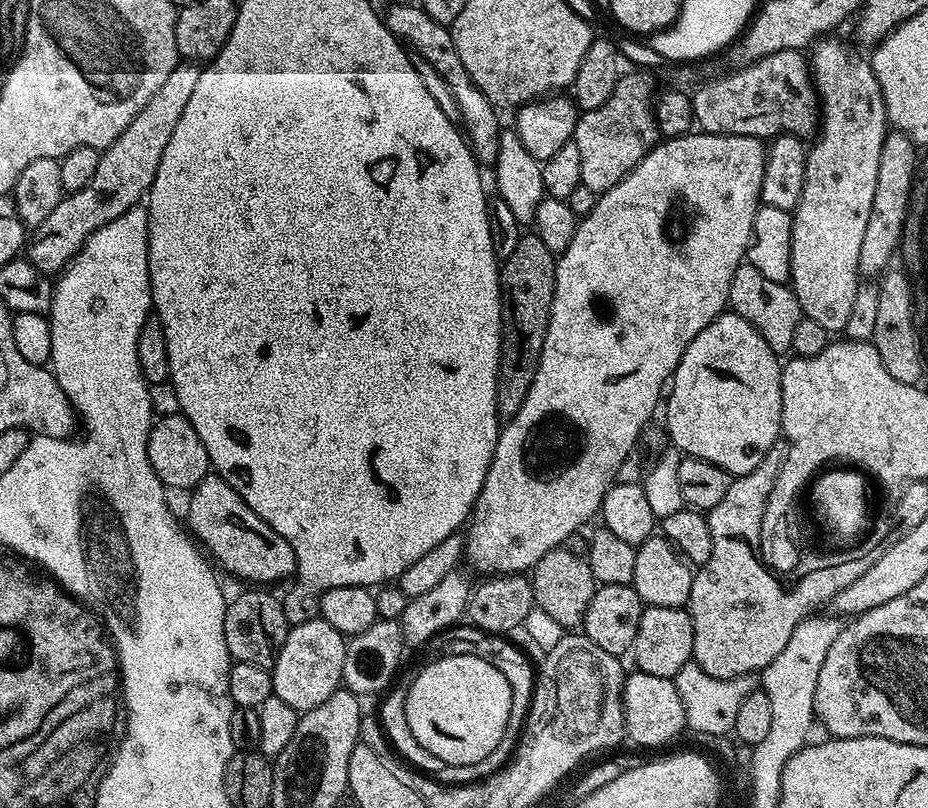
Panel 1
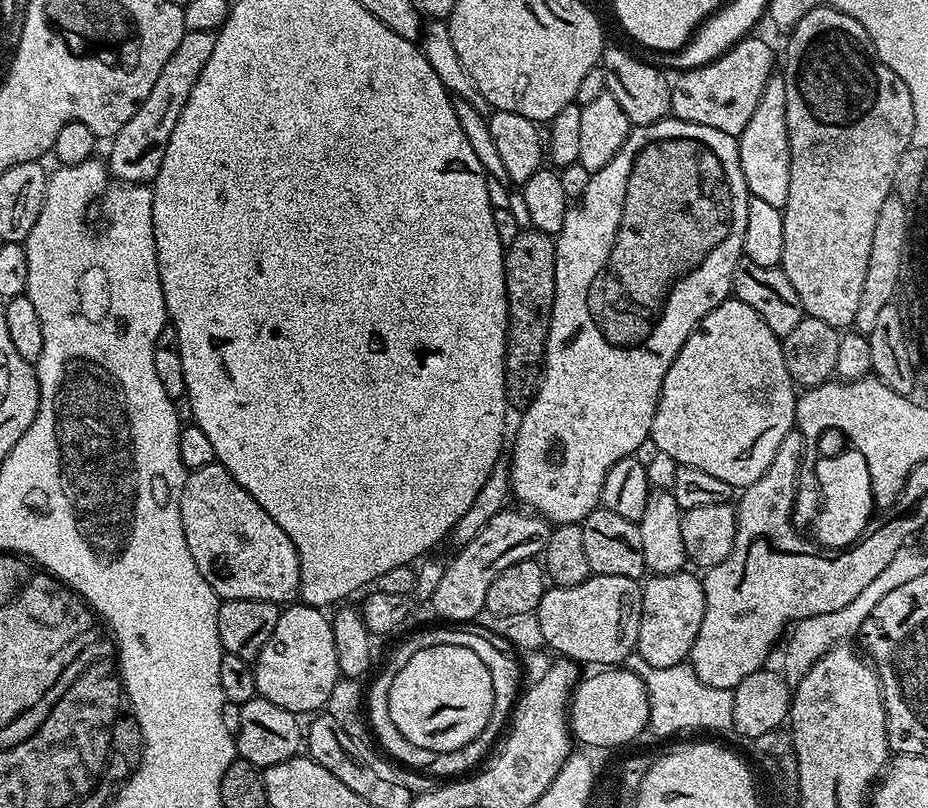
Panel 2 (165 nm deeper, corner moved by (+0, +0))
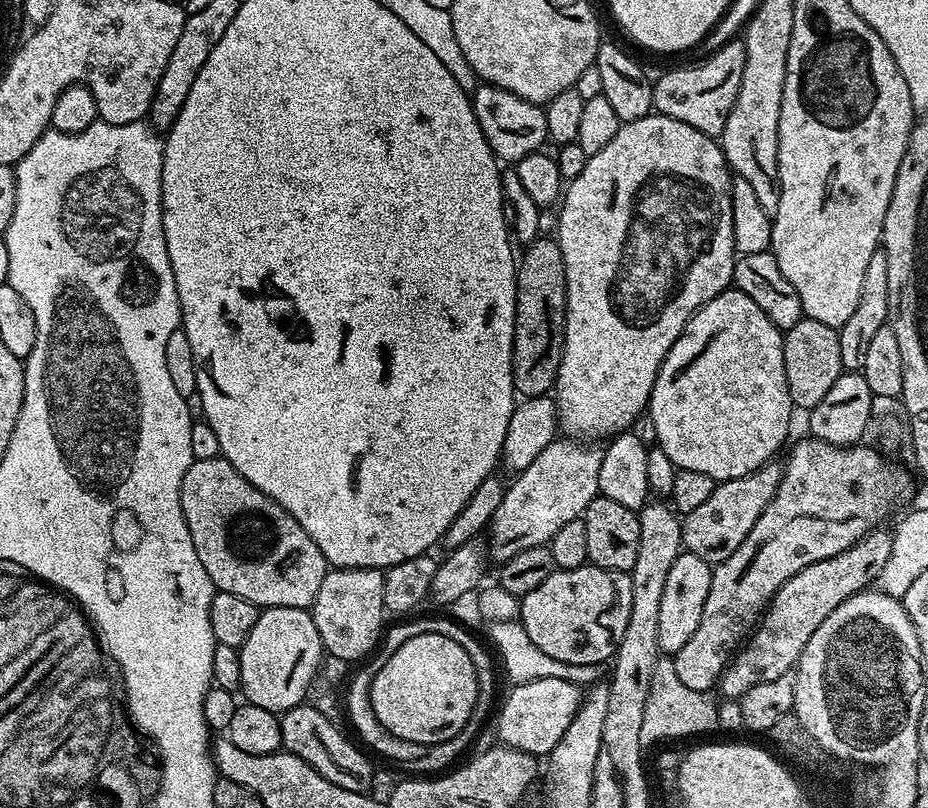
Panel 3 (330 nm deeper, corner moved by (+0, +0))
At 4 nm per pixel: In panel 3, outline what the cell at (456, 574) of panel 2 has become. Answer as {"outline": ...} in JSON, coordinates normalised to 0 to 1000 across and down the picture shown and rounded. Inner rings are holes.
{"outline":[[[600,542],[567,577],[543,606],[537,631],[532,631],[525,662],[530,662],[528,688],[536,699],[541,699],[554,686],[571,681],[571,676],[592,675],[601,656],[610,646],[628,640],[631,626],[647,613],[644,582],[649,582],[651,554],[638,547],[626,547],[621,542]]]}

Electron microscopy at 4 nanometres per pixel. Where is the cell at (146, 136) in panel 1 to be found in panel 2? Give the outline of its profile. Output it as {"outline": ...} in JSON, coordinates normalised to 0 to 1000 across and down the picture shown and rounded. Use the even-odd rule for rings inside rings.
{"outline":[[[199,38],[196,52],[192,52],[179,82],[175,82],[175,92],[170,92],[162,116],[157,116],[153,131],[144,136],[144,146],[140,146],[140,151],[136,151],[136,156],[120,170],[121,184],[114,192],[114,202],[124,222],[134,228],[159,228],[168,222],[183,166],[188,166],[192,141],[196,141],[196,131],[200,131],[200,121],[205,121],[205,111],[209,111],[209,101],[213,101],[213,92],[218,92],[226,67],[231,67],[232,51],[232,38]]]}

